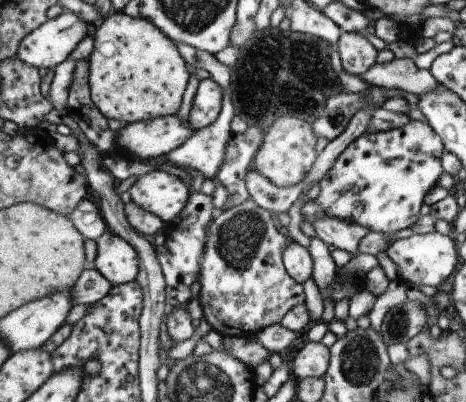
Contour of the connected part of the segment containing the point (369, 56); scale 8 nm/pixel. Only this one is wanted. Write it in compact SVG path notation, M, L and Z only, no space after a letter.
M343 33L336 48L341 54L345 72L350 74L362 76L364 72L366 72L375 63L374 58L376 56L377 50L370 45L370 42L368 42L364 36L360 36L360 34Z

